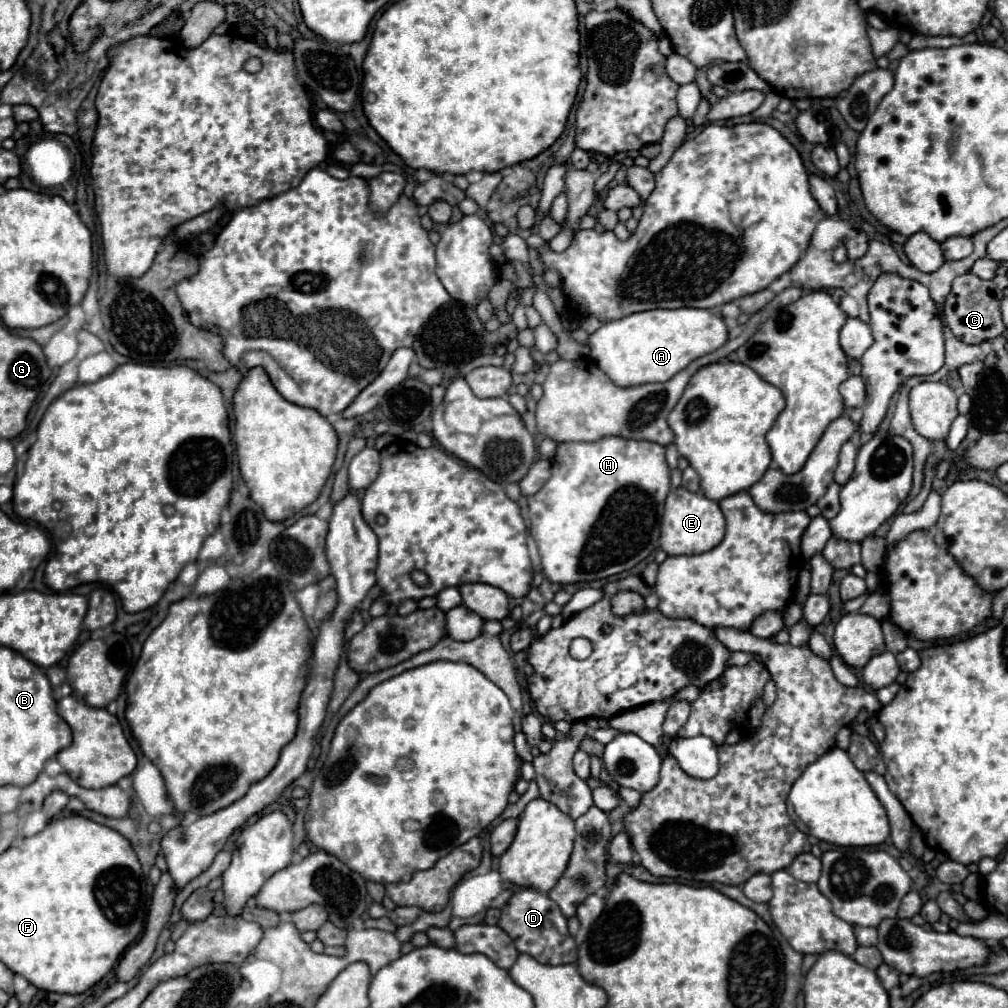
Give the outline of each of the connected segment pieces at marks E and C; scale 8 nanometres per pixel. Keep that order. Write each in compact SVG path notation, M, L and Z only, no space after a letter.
M683 487L673 489L665 501L665 515L661 523L661 549L667 555L697 555L721 543L725 535L725 517L719 505L703 493L691 493Z
M965 273L953 281L953 289L945 299L943 307L943 323L951 327L951 331L965 343L983 343L1003 333L1005 325L1001 319L1001 299L1003 293L995 287L993 281L977 279L973 273Z

